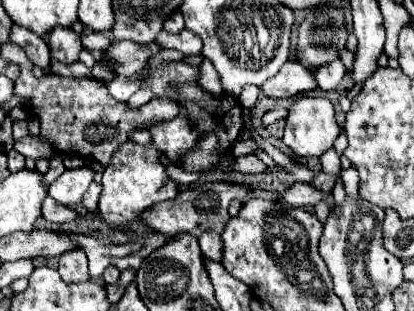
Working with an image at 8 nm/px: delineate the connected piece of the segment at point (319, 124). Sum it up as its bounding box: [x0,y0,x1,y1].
[283,97,339,159]

